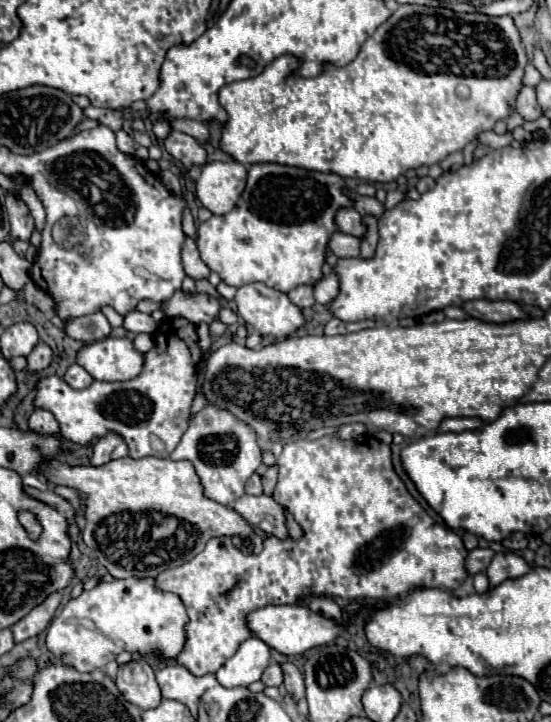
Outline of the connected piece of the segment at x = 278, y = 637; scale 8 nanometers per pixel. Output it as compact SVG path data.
M270 605L270 607L262 607L258 611L252 611L248 615L248 627L266 645L270 645L272 649L276 649L284 655L300 655L312 647L326 645L346 631L344 623L340 623L336 619L328 619L324 615L316 615L314 611L310 611L308 607L302 607L302 605Z

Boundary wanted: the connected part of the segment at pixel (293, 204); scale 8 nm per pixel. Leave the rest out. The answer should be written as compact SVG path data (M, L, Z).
M254 163L248 169L248 183L236 207L226 215L212 215L208 221L200 223L196 247L202 261L232 287L260 281L276 291L288 293L300 285L316 285L322 279L322 263L326 259L324 249L330 235L336 231L334 215L340 207L350 205L350 199L342 191L344 187L344 179L334 173L294 169L278 163Z

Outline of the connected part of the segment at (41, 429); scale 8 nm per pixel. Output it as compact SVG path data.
M36 409L30 417L30 429L36 433L44 433L44 435L54 435L58 433L58 423L54 419L54 415L48 409Z

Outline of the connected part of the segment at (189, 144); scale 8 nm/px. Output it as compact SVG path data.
M172 131L168 139L164 139L166 151L184 165L184 169L188 171L190 167L202 167L206 163L206 149L190 135L180 133L180 131Z

